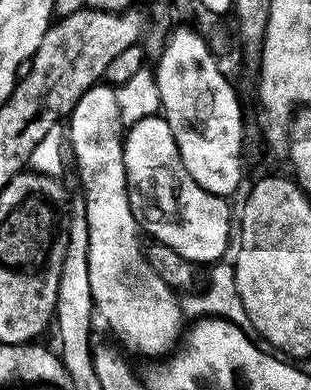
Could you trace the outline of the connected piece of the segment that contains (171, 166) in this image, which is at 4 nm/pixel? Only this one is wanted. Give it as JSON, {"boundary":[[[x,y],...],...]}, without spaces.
{"boundary":[[[146,116],[128,125],[123,140],[124,166],[127,173],[128,202],[138,218],[138,224],[159,242],[164,242],[175,254],[180,254],[187,262],[218,263],[230,244],[231,206],[226,197],[210,195],[191,179],[177,148],[177,141],[170,132],[169,124],[163,116]]]}

